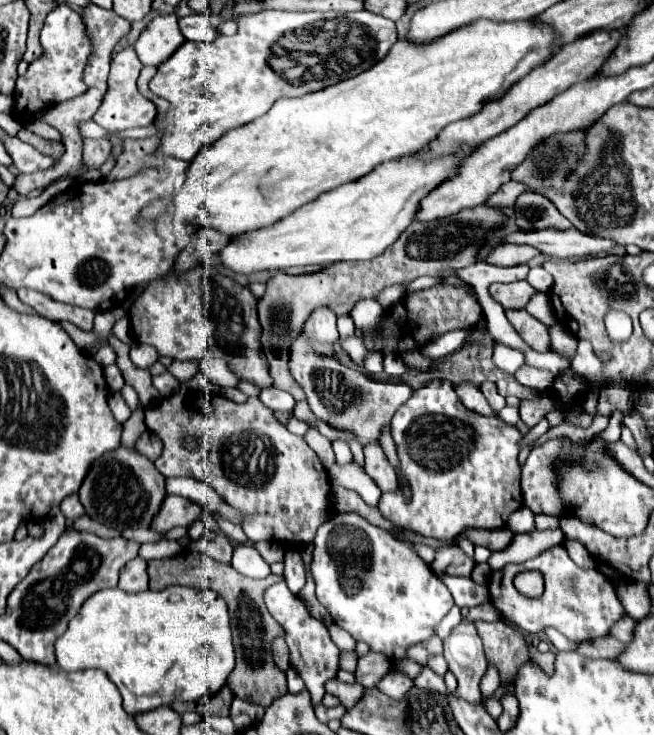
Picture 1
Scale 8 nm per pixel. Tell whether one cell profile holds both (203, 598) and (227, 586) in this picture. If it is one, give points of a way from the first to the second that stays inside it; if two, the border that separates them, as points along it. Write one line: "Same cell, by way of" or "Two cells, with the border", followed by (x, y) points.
Two cells, with the border (150, 590), (162, 591), (167, 587), (180, 585), (216, 591), (225, 600), (228, 607), (233, 645)

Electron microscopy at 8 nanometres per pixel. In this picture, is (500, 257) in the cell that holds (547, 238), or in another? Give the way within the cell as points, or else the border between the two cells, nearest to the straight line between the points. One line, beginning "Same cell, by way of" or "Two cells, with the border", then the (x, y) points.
Two cells, with the border (505, 243), (532, 245), (533, 247), (536, 247), (540, 251), (540, 253)

